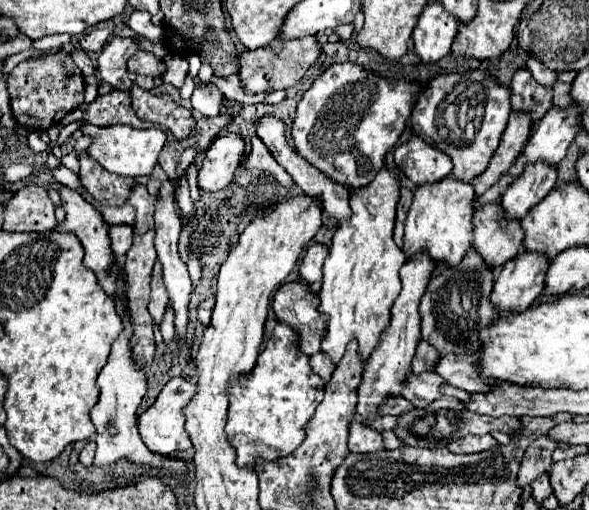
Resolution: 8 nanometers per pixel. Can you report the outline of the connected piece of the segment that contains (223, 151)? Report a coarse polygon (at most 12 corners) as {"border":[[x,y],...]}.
{"border":[[237,134],[211,142],[201,162],[201,194],[233,180],[245,144]]}

